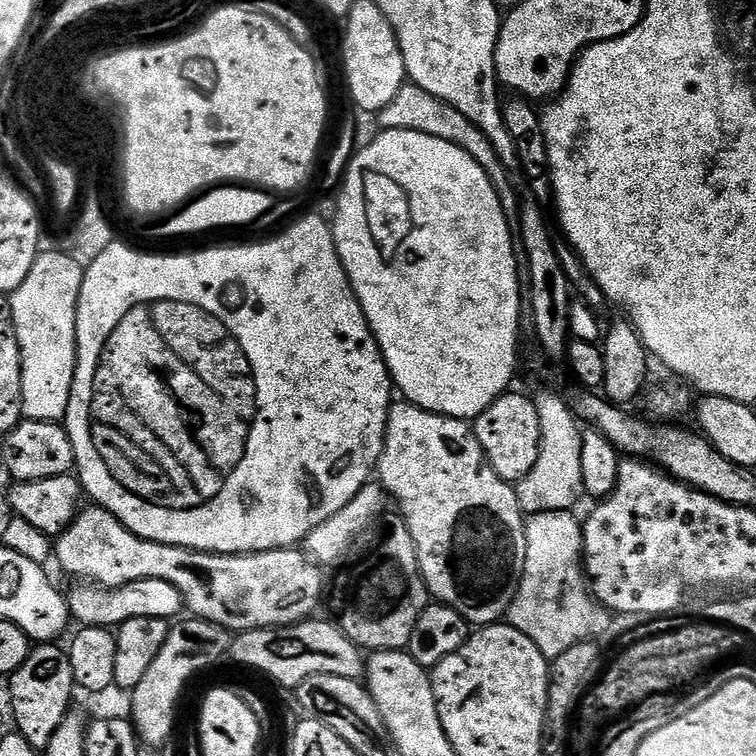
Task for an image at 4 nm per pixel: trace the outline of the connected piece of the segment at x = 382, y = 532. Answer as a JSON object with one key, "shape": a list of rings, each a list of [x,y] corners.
{"shape":[[[387,516],[367,533],[368,549],[360,565],[353,572],[342,573],[332,588],[336,627],[341,628],[357,648],[372,652],[407,649],[410,634],[414,634],[414,622],[418,622],[422,610],[430,603],[430,593],[420,572],[414,538],[403,516]]]}

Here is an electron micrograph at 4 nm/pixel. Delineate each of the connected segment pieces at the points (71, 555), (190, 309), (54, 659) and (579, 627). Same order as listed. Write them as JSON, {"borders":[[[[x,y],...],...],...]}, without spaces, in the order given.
{"borders":[[[[99,506],[88,507],[92,508],[85,507],[77,511],[72,524],[54,540],[55,562],[57,560],[70,575],[76,576],[72,578],[77,581],[91,582],[102,588],[117,588],[142,578],[162,578],[162,582],[170,582],[170,586],[180,591],[185,609],[195,619],[227,628],[232,634],[249,632],[255,628],[286,628],[290,624],[299,624],[309,619],[320,604],[321,569],[295,547],[275,548],[269,552],[243,552],[237,556],[192,552],[182,546],[166,546],[138,538],[126,530],[126,526],[122,526],[114,514]]],[[[176,296],[144,300],[142,306],[148,308],[166,346],[170,346],[177,358],[196,372],[212,392],[217,392],[233,412],[244,417],[250,432],[256,432],[256,420],[260,420],[260,380],[256,380],[256,364],[252,364],[252,356],[248,356],[244,340],[228,328],[228,320],[216,316],[216,312],[208,312],[208,308],[196,304],[196,300],[179,300]]],[[[40,642],[29,651],[26,662],[10,677],[8,692],[12,695],[12,716],[16,719],[15,731],[30,746],[42,750],[54,736],[54,730],[68,714],[72,705],[72,692],[76,688],[74,670],[70,670],[67,651],[56,642]]],[[[546,510],[542,514],[534,514],[527,517],[524,525],[524,537],[526,538],[526,558],[524,569],[520,575],[520,585],[516,591],[516,597],[512,599],[506,613],[507,623],[514,625],[548,661],[558,654],[566,654],[570,646],[578,646],[585,642],[595,641],[595,636],[604,636],[612,628],[613,613],[609,612],[595,596],[592,589],[586,583],[586,573],[582,567],[582,545],[584,542],[584,529],[581,517],[572,510]]]]}

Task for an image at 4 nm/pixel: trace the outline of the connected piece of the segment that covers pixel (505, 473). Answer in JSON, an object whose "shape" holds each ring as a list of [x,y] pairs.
{"shape":[[[516,390],[509,391],[493,402],[474,421],[474,431],[484,451],[484,457],[498,474],[498,478],[509,482],[525,480],[534,470],[540,453],[540,427],[535,399],[519,396]]]}

